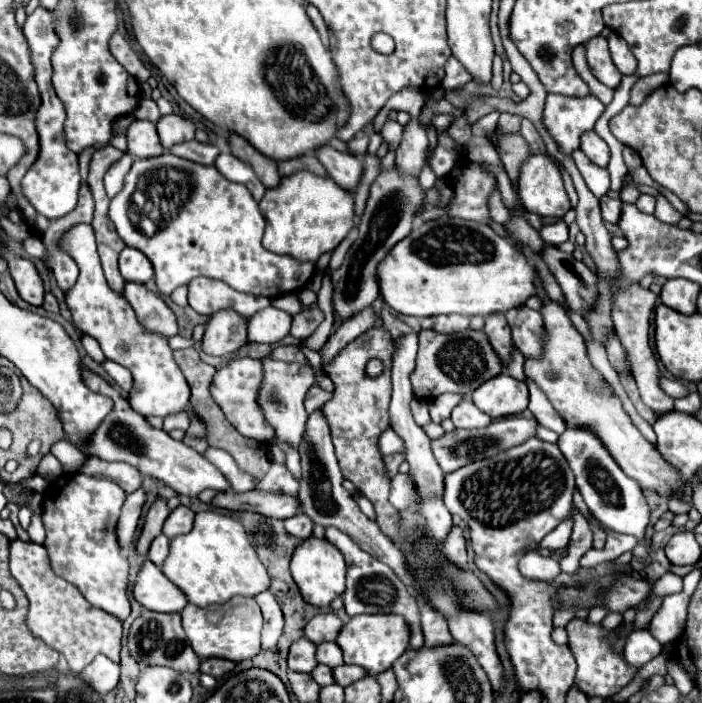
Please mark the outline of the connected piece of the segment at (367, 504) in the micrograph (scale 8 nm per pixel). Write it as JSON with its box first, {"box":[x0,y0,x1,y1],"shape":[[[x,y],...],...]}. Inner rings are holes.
{"box":[354,494,376,520],"shape":[[[354,494],[354,500],[356,500],[356,504],[358,504],[358,508],[370,518],[370,520],[376,520],[376,514],[374,514],[374,506],[372,506],[372,502],[364,496],[364,494]]]}

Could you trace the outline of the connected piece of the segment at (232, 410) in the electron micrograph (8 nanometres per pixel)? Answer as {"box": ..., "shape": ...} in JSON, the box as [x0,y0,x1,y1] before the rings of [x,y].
{"box":[210,358,272,442],"shape":[[[236,358],[216,372],[216,376],[212,378],[212,384],[210,384],[210,392],[212,392],[214,400],[220,404],[228,422],[242,436],[268,442],[272,438],[272,426],[264,420],[264,412],[260,412],[260,404],[256,404],[256,392],[260,390],[262,378],[263,368],[261,365],[257,365],[257,359]]]}

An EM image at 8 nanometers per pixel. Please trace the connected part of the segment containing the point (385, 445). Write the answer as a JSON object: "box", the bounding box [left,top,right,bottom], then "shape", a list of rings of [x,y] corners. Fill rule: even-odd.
{"box":[380,428,404,454],"shape":[[[388,428],[384,432],[384,436],[380,436],[380,452],[382,454],[396,454],[396,452],[404,452],[404,442],[400,440],[400,436]]]}

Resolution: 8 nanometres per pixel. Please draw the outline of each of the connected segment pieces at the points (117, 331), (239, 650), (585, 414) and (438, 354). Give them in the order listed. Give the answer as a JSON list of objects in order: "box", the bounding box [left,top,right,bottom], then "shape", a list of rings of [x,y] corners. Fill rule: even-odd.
[{"box":[59,224,190,418],"shape":[[[78,224],[72,227],[59,240],[60,249],[76,260],[79,276],[75,285],[65,294],[66,304],[72,315],[74,326],[98,340],[104,356],[112,362],[122,364],[132,372],[134,386],[128,394],[128,402],[134,412],[142,414],[144,418],[150,416],[168,416],[180,412],[188,406],[190,388],[182,382],[182,372],[172,358],[172,348],[168,346],[168,338],[148,332],[138,320],[136,312],[128,304],[128,300],[112,292],[104,278],[100,258],[96,252],[94,230],[91,224]]]},{"box":[180,596,264,662],"shape":[[[234,596],[222,606],[208,606],[208,608],[188,604],[180,614],[182,614],[182,626],[186,630],[186,636],[200,658],[216,656],[216,658],[240,662],[260,652],[260,628],[264,620],[254,598]]]},{"box":[524,288,684,498],"shape":[[[540,288],[540,298],[544,300],[544,308],[540,310],[544,320],[544,354],[536,360],[526,360],[524,374],[544,390],[554,410],[566,422],[566,428],[588,428],[592,434],[600,436],[600,442],[614,456],[616,464],[620,464],[620,468],[634,478],[640,488],[654,488],[664,498],[670,498],[672,486],[678,486],[682,494],[684,484],[680,484],[678,470],[664,462],[660,452],[632,424],[620,398],[606,388],[606,380],[588,360],[584,338],[574,328],[568,312],[558,302],[550,300],[544,288]]]},{"box":[410,330,504,400],"shape":[[[420,330],[420,350],[416,358],[416,368],[410,374],[410,382],[414,388],[414,396],[422,400],[434,400],[440,394],[454,392],[462,396],[470,396],[480,380],[490,380],[504,370],[496,352],[492,352],[492,344],[484,330],[462,330],[454,334],[440,334],[434,330]]]}]

